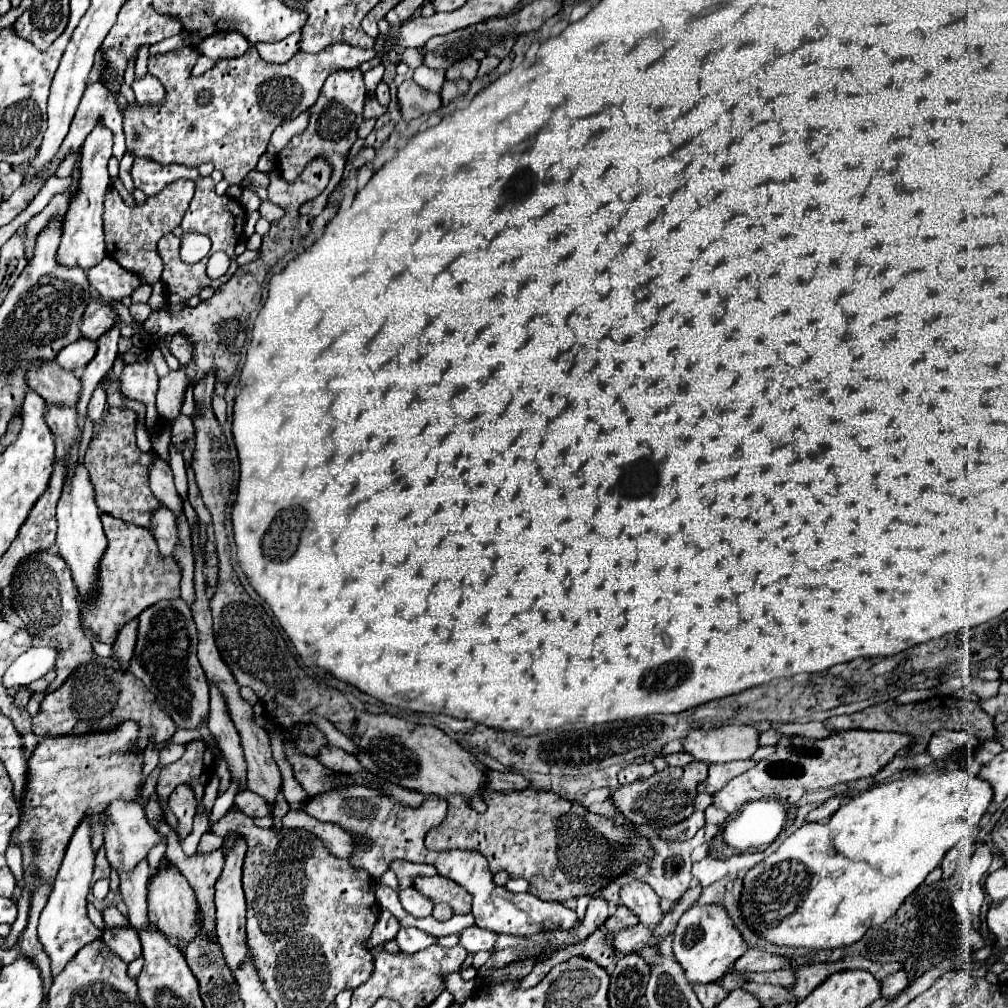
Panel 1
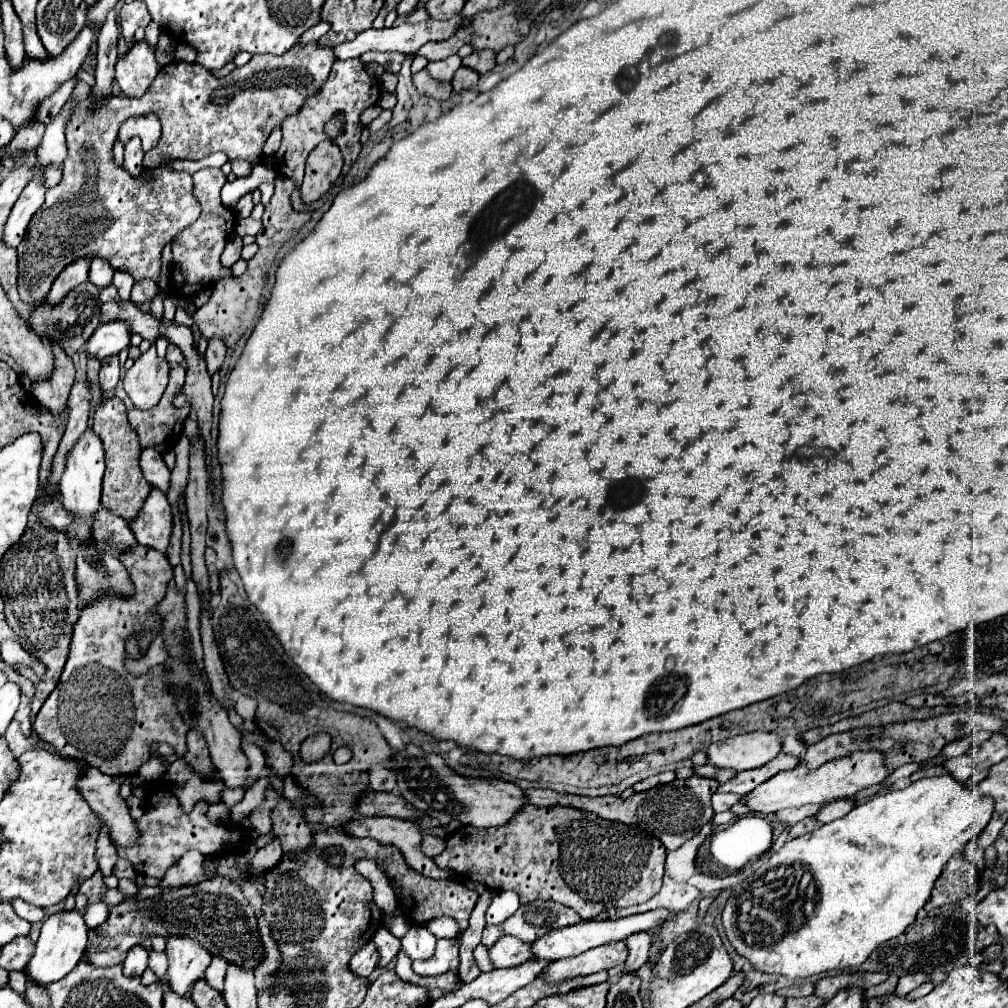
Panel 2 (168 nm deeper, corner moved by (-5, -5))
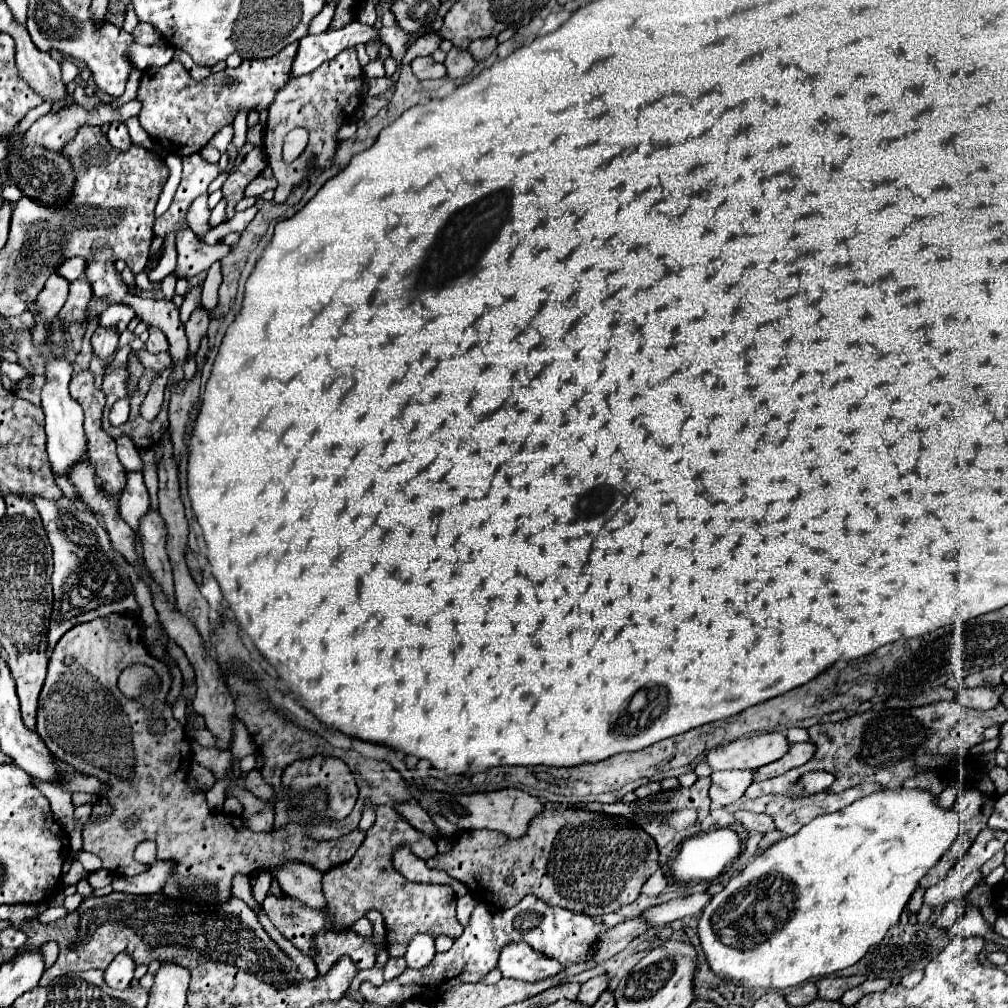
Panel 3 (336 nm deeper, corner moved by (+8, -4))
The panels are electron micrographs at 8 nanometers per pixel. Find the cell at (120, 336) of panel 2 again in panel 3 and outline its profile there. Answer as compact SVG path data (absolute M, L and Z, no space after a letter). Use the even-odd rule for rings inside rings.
M111 303L99 317L99 325L103 327L115 327L119 331L125 331L129 321L135 317L135 311L123 303Z

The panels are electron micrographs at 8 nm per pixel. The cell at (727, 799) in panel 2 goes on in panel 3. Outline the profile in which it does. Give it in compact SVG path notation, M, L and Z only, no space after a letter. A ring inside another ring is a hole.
M861 783L861 785L855 785L847 791L843 791L841 795L837 793L819 793L819 795L811 795L811 797L799 797L799 799L791 799L791 797L783 797L783 795L765 795L765 797L759 797L759 799L741 799L739 803L733 803L727 807L727 811L739 811L739 809L745 809L745 811L753 811L753 813L765 813L765 815L771 815L777 829L785 835L795 835L803 825L807 825L809 821L813 821L815 817L823 815L823 813L835 813L847 805L851 805L853 801L861 799L861 797L867 797L871 793L877 793L881 791L883 785L879 783Z

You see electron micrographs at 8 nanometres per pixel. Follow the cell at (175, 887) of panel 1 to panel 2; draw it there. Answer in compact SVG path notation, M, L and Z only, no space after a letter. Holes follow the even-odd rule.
M168 936L166 940L168 954L168 972L166 980L178 994L188 994L190 984L204 976L212 956L196 944L196 940L188 940L184 936Z

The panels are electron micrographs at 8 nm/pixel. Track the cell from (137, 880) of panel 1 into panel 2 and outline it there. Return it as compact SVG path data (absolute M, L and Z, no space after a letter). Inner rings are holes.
M150 950L150 968L154 970L156 976L164 976L166 974L166 966L168 966L168 958L164 952L158 952L158 950Z

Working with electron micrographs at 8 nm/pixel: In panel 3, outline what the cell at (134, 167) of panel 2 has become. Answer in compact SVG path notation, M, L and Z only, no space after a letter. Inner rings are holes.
M111 123L109 131L107 131L107 139L119 151L125 151L125 149L131 147L131 137L127 133L125 123Z

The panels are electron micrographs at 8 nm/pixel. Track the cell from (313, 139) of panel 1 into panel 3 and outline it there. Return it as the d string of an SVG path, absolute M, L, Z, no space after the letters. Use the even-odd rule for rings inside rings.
M355 47L343 51L329 63L319 65L309 75L289 79L279 89L279 95L275 95L275 103L271 103L271 107L269 107L269 117L267 117L267 125L265 125L265 141L263 141L263 145L267 149L269 167L273 169L273 175L279 181L279 185L275 189L277 203L283 203L287 199L287 195L293 191L293 187L299 185L301 179L309 173L309 169L307 169L309 161L315 159L315 163L323 163L323 169L331 165L331 159L337 149L335 133L347 121L347 117L353 115L355 109L359 107L359 103L363 99L361 89L363 89L363 71L359 67ZM295 127L305 127L309 131L311 139L309 139L309 145L303 151L303 155L287 165L281 157L281 147L283 147L285 135Z

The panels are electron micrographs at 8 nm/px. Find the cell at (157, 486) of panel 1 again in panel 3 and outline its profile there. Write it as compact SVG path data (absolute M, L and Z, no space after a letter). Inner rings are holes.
M121 435L121 437L115 439L115 443L117 443L117 455L119 455L121 465L123 465L127 471L141 471L141 469L143 469L143 463L141 463L139 451L137 451L137 447L133 445L131 437Z

